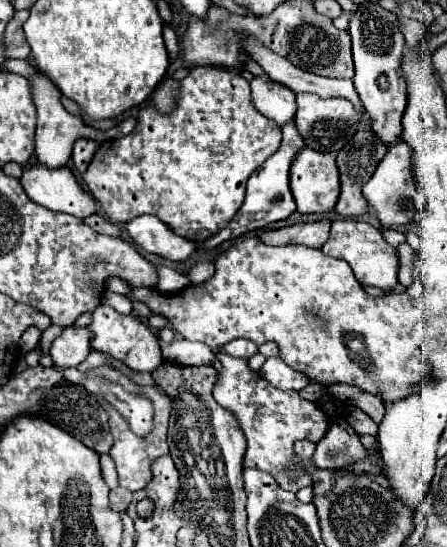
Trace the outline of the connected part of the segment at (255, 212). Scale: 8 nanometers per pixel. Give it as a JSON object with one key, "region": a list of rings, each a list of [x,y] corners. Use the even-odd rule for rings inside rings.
{"region":[[[289,120],[285,126],[283,126],[283,142],[281,142],[281,148],[263,164],[259,166],[249,182],[247,182],[247,194],[245,194],[245,202],[243,206],[237,210],[237,214],[233,216],[233,220],[221,230],[217,232],[215,236],[207,238],[203,244],[203,248],[215,248],[219,246],[221,242],[225,240],[231,240],[231,238],[237,238],[237,236],[243,236],[251,230],[257,230],[257,228],[263,228],[271,222],[279,222],[279,220],[285,220],[287,216],[291,216],[295,212],[295,200],[293,200],[293,194],[291,194],[291,188],[289,188],[289,168],[297,156],[297,152],[301,152],[303,148],[303,138],[295,126],[293,120]]]}

